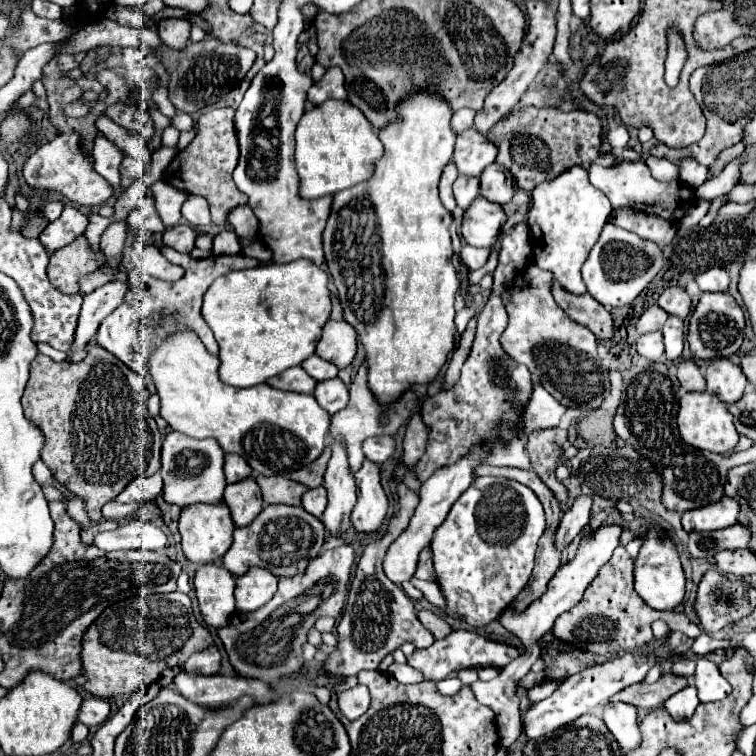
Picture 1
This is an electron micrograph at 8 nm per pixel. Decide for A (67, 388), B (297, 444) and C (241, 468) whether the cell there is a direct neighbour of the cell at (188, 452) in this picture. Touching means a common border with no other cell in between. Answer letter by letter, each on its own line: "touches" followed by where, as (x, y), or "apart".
A: touches (160, 455)
B: touches (199, 438)
C: touches (223, 469)

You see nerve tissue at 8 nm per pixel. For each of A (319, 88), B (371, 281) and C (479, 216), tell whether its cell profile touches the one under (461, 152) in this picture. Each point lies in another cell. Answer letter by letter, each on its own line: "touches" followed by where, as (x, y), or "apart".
A: apart
B: touches (453, 146)
C: apart

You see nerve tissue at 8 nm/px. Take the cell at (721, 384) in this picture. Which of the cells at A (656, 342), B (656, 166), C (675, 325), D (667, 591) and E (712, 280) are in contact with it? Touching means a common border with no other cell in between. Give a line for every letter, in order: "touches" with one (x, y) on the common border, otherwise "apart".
A: apart
B: apart
C: apart
D: apart
E: apart

